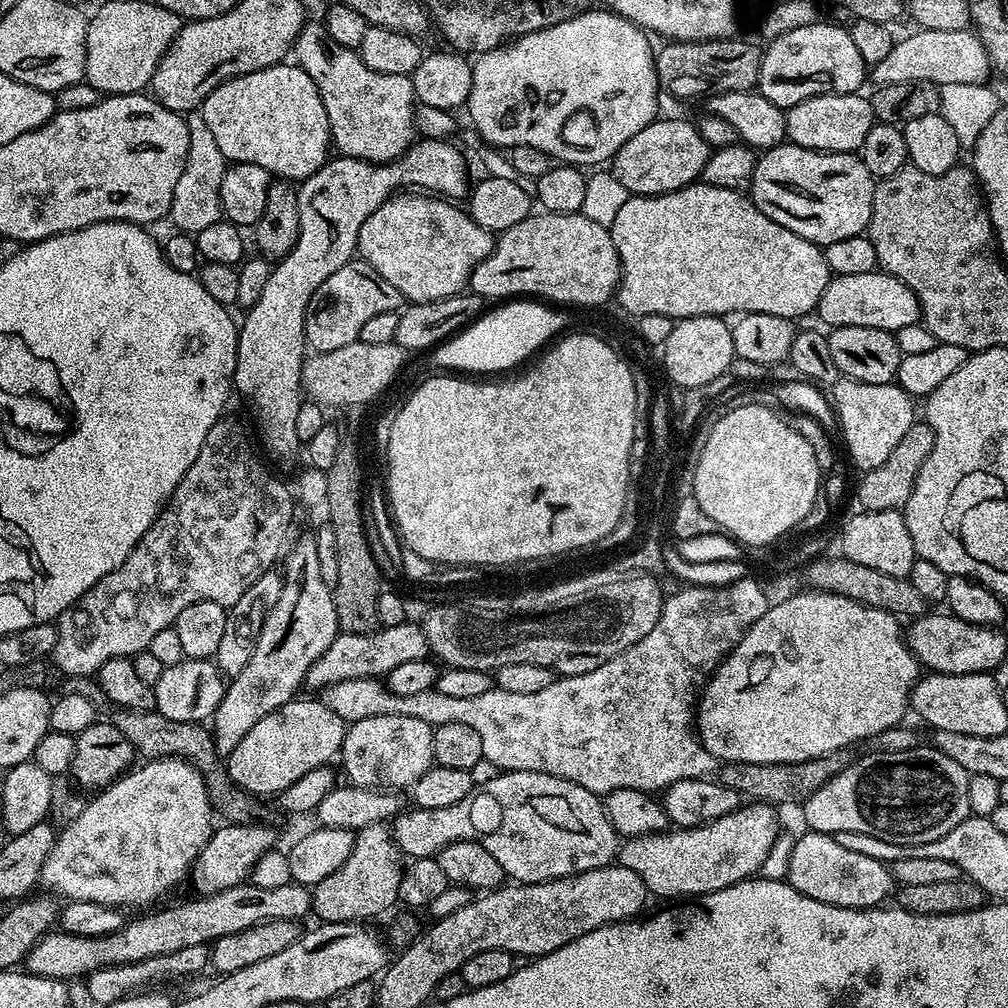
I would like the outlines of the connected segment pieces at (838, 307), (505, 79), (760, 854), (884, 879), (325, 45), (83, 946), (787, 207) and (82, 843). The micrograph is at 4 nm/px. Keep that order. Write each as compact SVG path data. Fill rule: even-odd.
M883 270L870 274L832 276L814 312L820 315L822 323L828 324L829 329L838 326L874 326L874 330L895 334L904 326L921 323L920 303L914 290Z
M607 10L592 11L579 12L566 22L558 22L549 28L515 37L488 52L479 53L471 61L472 85L470 86L470 98L466 105L466 113L468 112L469 118L472 119L471 127L480 135L485 144L497 150L507 150L514 146L538 146L538 150L542 150L556 162L573 166L585 166L584 164L600 166L603 165L600 164L603 160L604 163L611 161L612 157L616 155L616 151L626 142L630 142L630 138L634 138L634 134L638 134L638 130L642 130L647 124L651 124L653 120L657 119L656 107L659 106L660 100L656 95L661 95L662 89L656 77L654 48L648 45L649 37L643 28L630 23L624 16L618 16L615 12Z
M748 802L730 814L696 828L634 836L619 845L618 863L634 870L653 897L699 898L747 880L759 871L760 863L781 831L775 811L777 809L771 803Z
M805 831L805 836L796 836L788 863L787 883L806 898L826 902L843 908L878 908L893 895L894 879L889 865L882 860L866 858L838 846L835 835L827 832Z
M320 22L305 23L296 43L292 45L291 55L295 63L299 64L302 70L306 70L310 78L314 78L314 86L318 86L322 106L326 106L328 125L332 131L332 144L337 153L359 160L369 160L371 164L388 164L403 156L404 151L412 147L418 136L416 131L418 101L411 76L378 74L370 70L362 62L357 49L338 46L338 42L334 42L334 38L328 36L323 23Z
M245 882L221 892L200 894L195 898L197 900L184 900L169 908L157 907L145 911L140 914L145 916L140 916L137 920L129 919L117 932L105 936L72 936L63 930L53 930L28 951L27 971L36 976L49 976L68 982L71 981L71 976L87 977L99 968L142 962L146 958L174 954L174 950L187 950L189 946L211 945L223 936L250 930L267 920L300 922L304 915L312 912L311 891L305 885L295 882L278 886L274 890Z
M785 142L757 159L750 199L766 218L818 245L854 238L867 229L874 177L854 152L815 152Z
M168 756L164 760L149 760L141 763L139 766L133 767L124 773L119 780L109 784L107 788L95 793L85 803L82 814L78 814L78 818L74 818L74 822L63 825L62 831L56 837L56 845L50 850L50 854L46 858L46 862L40 871L39 883L45 884L49 893L55 894L60 898L68 900L85 900L86 902L98 902L99 904L109 904L111 908L123 909L124 904L129 904L132 908L143 909L145 906L152 906L159 896L164 896L168 892L168 888L176 888L180 883L189 879L192 871L192 865L199 858L201 850L204 849L208 842L208 837L213 831L214 809L208 798L208 785L206 776L201 769L195 764L189 764L186 760L179 760L176 756Z

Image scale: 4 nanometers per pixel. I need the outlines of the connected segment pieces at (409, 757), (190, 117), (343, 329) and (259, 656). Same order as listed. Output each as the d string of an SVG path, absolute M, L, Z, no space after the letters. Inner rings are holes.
M398 714L367 716L361 720L353 720L347 725L344 734L344 741L338 753L339 763L344 763L348 772L354 771L355 768L385 768L398 783L410 786L415 780L422 778L422 774L426 774L428 768L433 767L432 730L433 725L427 724L422 718Z
M200 110L187 112L184 117L187 122L188 136L187 160L182 177L175 186L174 201L171 202L168 216L177 231L195 234L221 219L220 190L228 161L219 149L218 142L214 142L214 134L211 133L210 126L206 126L206 120L202 117Z
M359 258L348 261L342 270L334 270L322 286L310 298L304 315L304 342L313 353L319 354L330 350L342 350L342 346L357 343L362 334L362 326L377 314L395 312L401 307L402 297L378 270ZM400 304L400 305L399 305Z
M308 534L294 540L282 560L282 565L288 571L288 585L279 598L281 605L292 604L292 609L284 617L273 615L264 621L263 633L254 656L238 675L231 677L230 683L225 687L222 702L210 721L212 743L217 757L228 757L234 746L238 746L238 742L242 742L242 738L250 734L250 729L259 720L278 710L278 706L293 700L299 693L296 691L300 684L302 688L307 681L310 666L314 666L314 662L318 662L322 654L326 654L340 632L332 590L322 578L315 535Z

